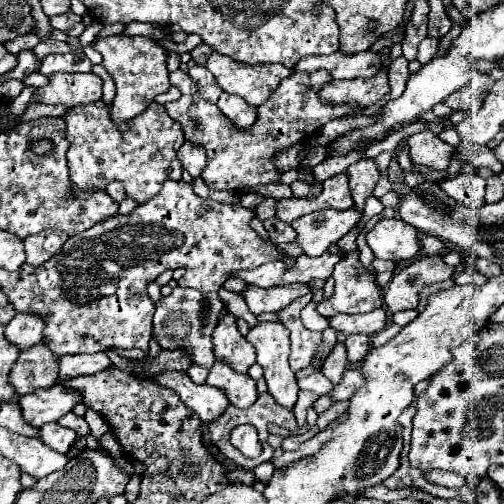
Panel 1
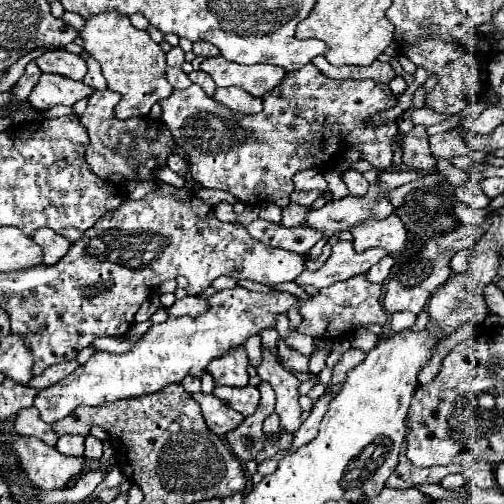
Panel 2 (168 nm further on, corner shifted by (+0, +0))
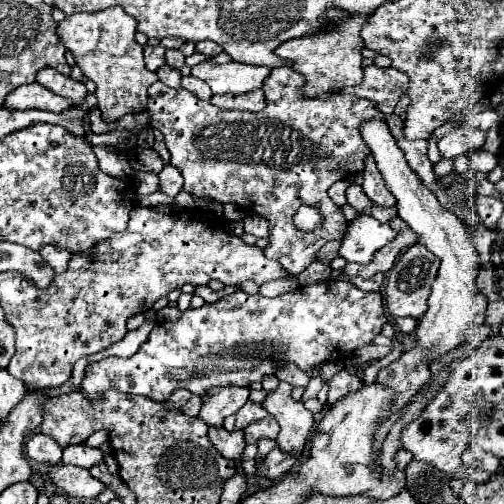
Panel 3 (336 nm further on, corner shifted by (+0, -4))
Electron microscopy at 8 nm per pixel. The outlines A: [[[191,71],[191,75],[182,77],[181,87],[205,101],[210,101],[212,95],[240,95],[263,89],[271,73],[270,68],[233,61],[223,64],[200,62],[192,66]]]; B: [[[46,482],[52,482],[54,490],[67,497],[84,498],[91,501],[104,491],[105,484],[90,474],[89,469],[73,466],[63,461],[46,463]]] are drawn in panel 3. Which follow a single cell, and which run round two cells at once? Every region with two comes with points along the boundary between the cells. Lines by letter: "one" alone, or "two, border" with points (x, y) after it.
A: two, border (191, 75), (202, 80), (213, 94)
B: one

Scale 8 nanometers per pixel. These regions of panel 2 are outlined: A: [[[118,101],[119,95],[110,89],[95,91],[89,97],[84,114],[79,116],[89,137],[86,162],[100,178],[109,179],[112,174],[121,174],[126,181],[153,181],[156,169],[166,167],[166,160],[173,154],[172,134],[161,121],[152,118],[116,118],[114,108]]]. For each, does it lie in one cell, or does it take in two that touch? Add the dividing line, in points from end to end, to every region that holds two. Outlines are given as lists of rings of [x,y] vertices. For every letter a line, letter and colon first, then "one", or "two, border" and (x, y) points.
A: one

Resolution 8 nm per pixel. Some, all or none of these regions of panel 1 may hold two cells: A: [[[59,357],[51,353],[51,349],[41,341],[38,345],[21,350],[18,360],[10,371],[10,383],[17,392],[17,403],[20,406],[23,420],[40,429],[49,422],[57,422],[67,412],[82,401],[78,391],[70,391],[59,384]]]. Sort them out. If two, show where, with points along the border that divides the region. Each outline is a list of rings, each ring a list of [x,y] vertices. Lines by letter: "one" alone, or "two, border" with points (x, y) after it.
A: two, border (57, 382), (48, 387), (37, 388), (28, 393), (23, 393), (18, 397)

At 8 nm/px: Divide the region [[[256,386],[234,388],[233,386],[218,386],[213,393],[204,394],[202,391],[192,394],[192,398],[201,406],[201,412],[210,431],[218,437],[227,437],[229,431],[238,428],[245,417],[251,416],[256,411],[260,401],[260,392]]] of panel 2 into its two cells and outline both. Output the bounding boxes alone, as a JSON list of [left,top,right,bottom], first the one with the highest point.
[[213,386,260,417],[191,391,245,437]]

